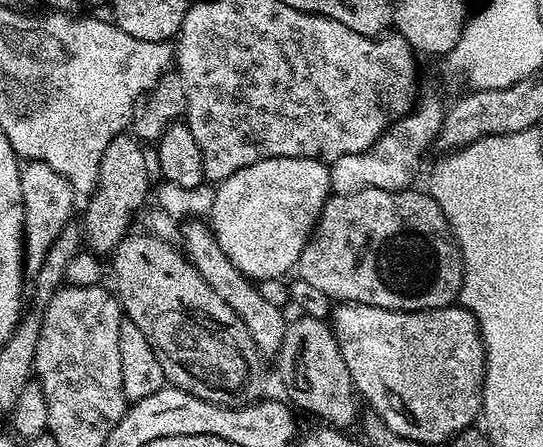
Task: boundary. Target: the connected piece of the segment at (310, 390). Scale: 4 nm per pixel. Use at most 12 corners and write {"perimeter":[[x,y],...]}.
{"perimeter":[[289,320],[274,364],[283,396],[332,427],[358,394],[327,320]]}

